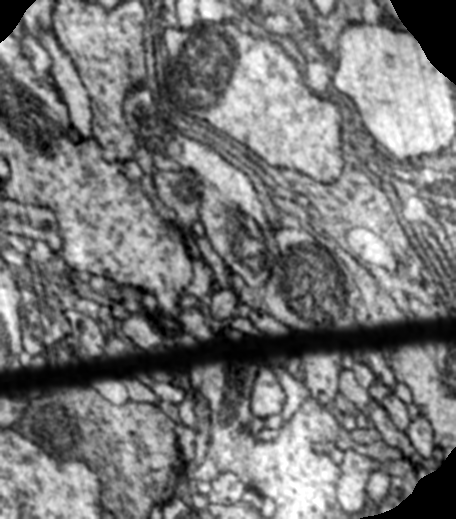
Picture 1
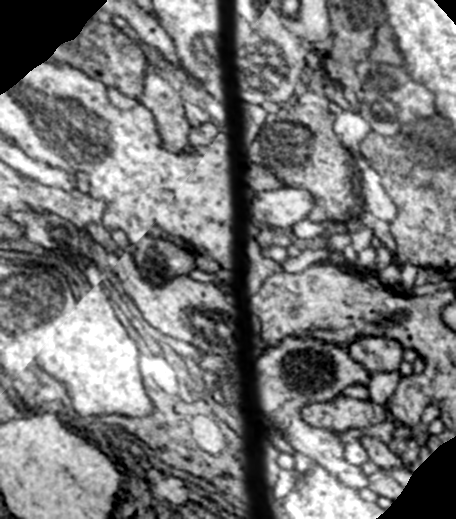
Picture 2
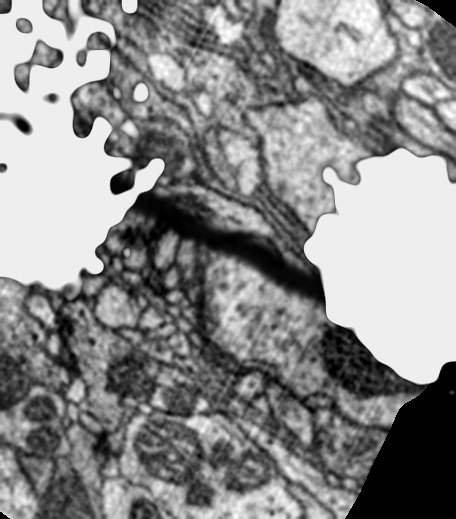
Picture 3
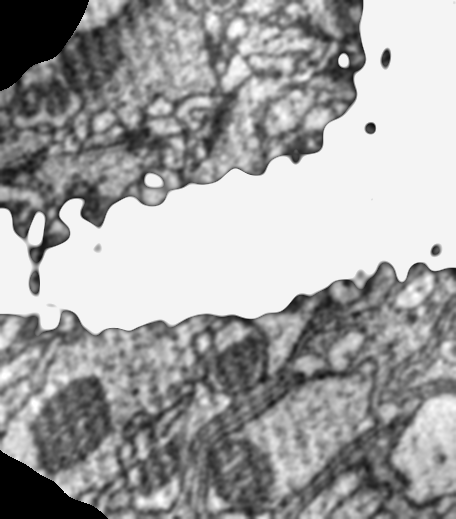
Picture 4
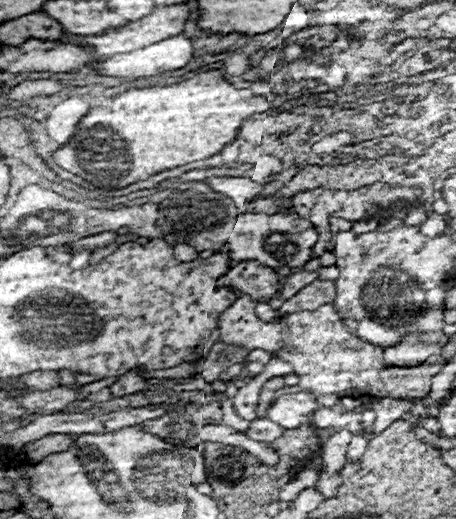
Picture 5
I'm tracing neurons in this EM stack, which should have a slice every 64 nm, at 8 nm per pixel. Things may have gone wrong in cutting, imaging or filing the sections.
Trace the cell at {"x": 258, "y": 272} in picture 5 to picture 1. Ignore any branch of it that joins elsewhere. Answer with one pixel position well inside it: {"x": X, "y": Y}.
{"x": 222, "y": 305}

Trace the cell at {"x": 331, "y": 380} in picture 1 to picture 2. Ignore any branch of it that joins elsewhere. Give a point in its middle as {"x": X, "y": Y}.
{"x": 344, "y": 414}

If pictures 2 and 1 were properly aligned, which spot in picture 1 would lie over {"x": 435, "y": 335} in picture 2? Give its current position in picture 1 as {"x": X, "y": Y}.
{"x": 246, "y": 449}

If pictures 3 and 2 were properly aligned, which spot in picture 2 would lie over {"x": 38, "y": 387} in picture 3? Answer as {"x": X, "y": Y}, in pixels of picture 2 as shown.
{"x": 388, "y": 134}

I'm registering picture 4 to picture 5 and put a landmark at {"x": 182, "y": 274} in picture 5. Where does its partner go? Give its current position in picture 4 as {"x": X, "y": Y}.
{"x": 183, "y": 338}

